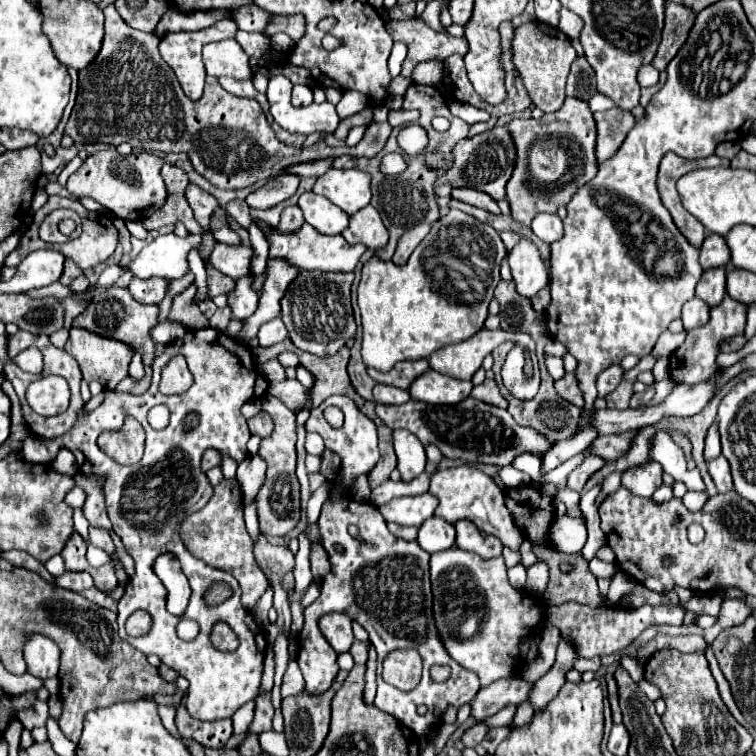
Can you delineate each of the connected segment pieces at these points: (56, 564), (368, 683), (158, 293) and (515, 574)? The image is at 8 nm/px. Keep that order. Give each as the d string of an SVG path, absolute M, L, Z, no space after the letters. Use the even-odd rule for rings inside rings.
M55 555L51 557L47 563L45 563L45 569L51 573L51 575L63 575L65 573L65 563L63 563L63 557L61 555Z
M371 647L369 661L367 661L367 679L365 679L365 701L367 703L373 703L373 697L375 697L375 661L377 661L377 655Z
M133 277L129 291L139 303L161 303L169 291L169 281L165 279L137 279Z
M523 565L509 567L509 569L507 569L507 575L509 575L509 581L511 581L513 587L523 589L523 585L525 585L525 567L523 567Z

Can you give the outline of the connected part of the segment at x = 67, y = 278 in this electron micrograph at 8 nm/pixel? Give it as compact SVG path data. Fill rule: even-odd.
M67 259L65 261L65 271L63 271L63 275L61 275L61 279L59 279L59 283L63 283L63 285L69 285L75 277L79 277L79 275L83 275L83 271L75 265L75 261L71 261L71 259Z

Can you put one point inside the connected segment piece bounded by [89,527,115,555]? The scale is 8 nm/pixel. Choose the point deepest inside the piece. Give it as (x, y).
(99, 538)

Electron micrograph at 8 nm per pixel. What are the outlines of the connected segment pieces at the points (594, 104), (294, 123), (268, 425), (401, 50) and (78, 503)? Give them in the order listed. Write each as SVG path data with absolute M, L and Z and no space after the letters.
M598 92L589 99L588 105L593 113L605 111L615 106L614 102L609 97Z
M275 75L273 79L269 79L267 99L273 119L291 133L335 133L341 123L335 105L325 101L321 105L313 103L311 107L295 109L291 105L291 87L291 81L283 75Z
M261 411L261 413L247 419L249 423L249 429L251 429L252 435L259 435L259 437L268 437L269 433L274 429L274 421L271 419L269 413Z
M394 42L391 54L388 58L388 68L392 78L401 72L402 63L407 56L408 48L402 42Z
M75 487L73 491L69 491L69 495L65 497L65 501L73 507L73 509L77 509L77 507L83 507L83 503L85 503L85 491L81 489L81 487Z

